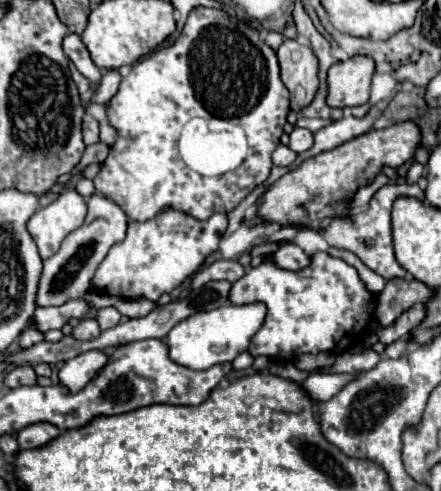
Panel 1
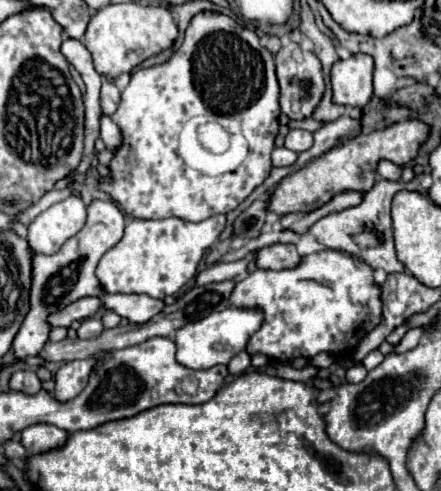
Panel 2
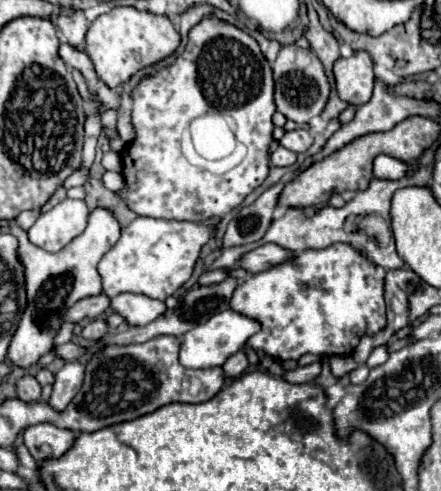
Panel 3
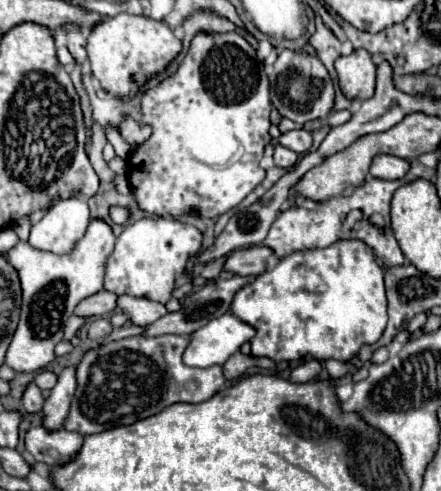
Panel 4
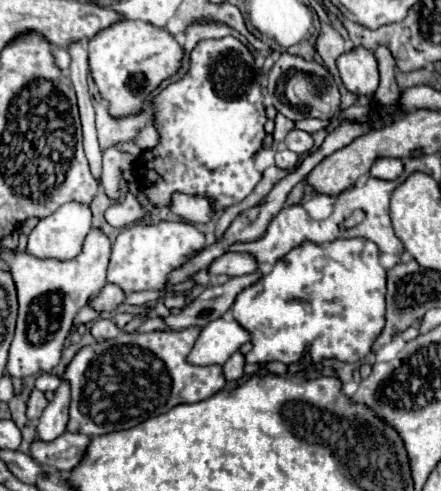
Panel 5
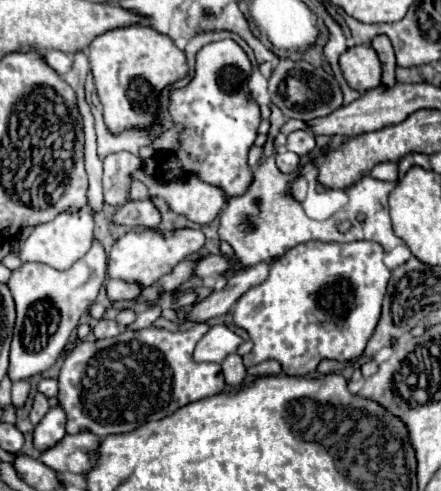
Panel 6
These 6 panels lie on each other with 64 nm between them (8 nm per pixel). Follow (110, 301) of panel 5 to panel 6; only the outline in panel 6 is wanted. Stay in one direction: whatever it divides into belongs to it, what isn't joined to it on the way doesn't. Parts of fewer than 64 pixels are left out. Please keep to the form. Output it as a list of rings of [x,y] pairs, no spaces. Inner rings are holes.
[[[108,280],[106,284],[108,298],[110,300],[132,300],[142,292],[142,286],[136,282],[124,282],[124,280]]]

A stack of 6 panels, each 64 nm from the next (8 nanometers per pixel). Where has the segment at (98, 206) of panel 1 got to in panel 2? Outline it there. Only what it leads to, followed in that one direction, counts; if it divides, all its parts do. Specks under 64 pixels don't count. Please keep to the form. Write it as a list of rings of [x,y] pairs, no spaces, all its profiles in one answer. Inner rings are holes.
[[[94,200],[88,206],[88,222],[86,226],[66,240],[66,244],[56,254],[38,254],[32,256],[32,286],[30,286],[30,310],[12,342],[12,350],[16,358],[30,358],[38,356],[38,352],[44,348],[50,336],[50,322],[48,316],[66,308],[74,300],[80,300],[84,296],[100,296],[100,280],[96,278],[96,264],[100,258],[120,242],[124,234],[124,216],[116,208],[114,202],[102,202]]]

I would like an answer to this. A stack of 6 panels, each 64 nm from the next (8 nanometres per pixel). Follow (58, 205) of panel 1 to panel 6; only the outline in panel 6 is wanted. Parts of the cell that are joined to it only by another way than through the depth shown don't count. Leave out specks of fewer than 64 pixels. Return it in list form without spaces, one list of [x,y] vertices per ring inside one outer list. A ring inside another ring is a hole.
[[[84,208],[76,214],[60,214],[56,220],[48,222],[48,224],[38,224],[34,226],[32,234],[24,240],[24,246],[22,246],[22,254],[20,258],[24,262],[40,262],[40,264],[48,264],[56,270],[68,270],[76,260],[80,260],[88,248],[92,246],[92,240],[94,240],[94,220],[92,220],[92,214]]]

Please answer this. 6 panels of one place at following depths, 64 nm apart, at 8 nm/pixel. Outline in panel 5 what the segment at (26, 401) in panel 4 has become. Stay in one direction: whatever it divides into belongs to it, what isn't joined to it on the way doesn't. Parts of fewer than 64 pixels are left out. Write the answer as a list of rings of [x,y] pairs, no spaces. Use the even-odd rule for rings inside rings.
[[[32,390],[32,394],[30,394],[30,400],[28,400],[28,410],[26,410],[26,416],[30,418],[30,420],[38,420],[40,418],[40,414],[44,412],[44,408],[48,406],[48,400],[46,400],[46,396],[40,392],[40,390]]]

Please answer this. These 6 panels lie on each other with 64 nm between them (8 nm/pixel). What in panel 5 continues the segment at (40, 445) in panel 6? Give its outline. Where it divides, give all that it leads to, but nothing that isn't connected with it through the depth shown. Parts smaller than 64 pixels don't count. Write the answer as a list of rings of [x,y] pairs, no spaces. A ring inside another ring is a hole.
[[[62,382],[54,400],[48,402],[46,410],[40,416],[36,436],[38,440],[52,442],[54,438],[62,436],[68,422],[68,402],[70,402],[70,386],[68,382]]]

